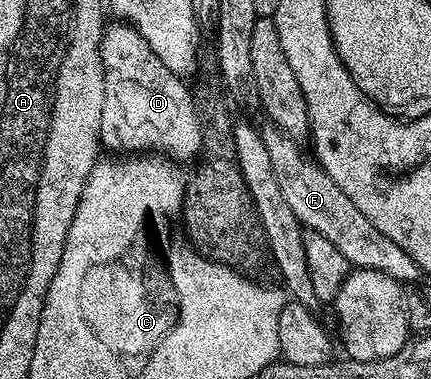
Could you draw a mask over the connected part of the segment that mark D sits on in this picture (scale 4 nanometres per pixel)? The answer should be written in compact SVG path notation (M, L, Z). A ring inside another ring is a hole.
M107 25L102 32L104 112L100 112L101 145L110 150L159 150L167 154L162 155L167 159L193 159L202 149L202 133L191 87L168 72L168 68L160 64L160 56L156 56L144 38L130 26L113 25Z

